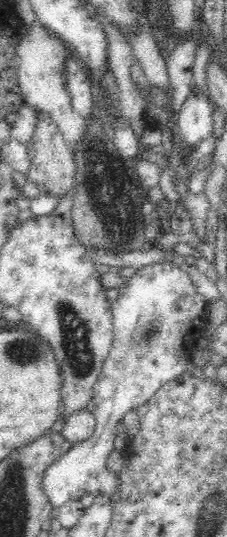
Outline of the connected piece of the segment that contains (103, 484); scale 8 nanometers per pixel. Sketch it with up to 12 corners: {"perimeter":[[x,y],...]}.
{"perimeter":[[175,262],[112,302],[95,429],[44,474],[54,508],[113,495],[116,424],[190,369],[209,302]]}

